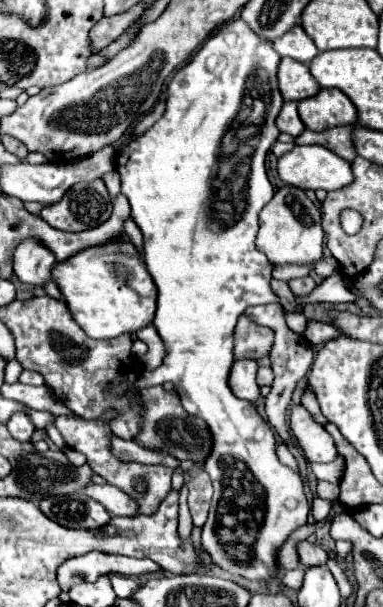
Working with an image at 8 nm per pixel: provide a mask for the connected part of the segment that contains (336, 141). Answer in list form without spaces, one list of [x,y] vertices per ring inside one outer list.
[[[351,124],[351,126],[339,126],[339,128],[329,128],[323,132],[313,132],[313,130],[305,130],[299,138],[295,138],[295,144],[321,144],[325,148],[329,148],[331,152],[335,152],[337,156],[341,156],[347,162],[353,162],[355,154],[355,146],[353,146],[353,130],[359,124]]]

